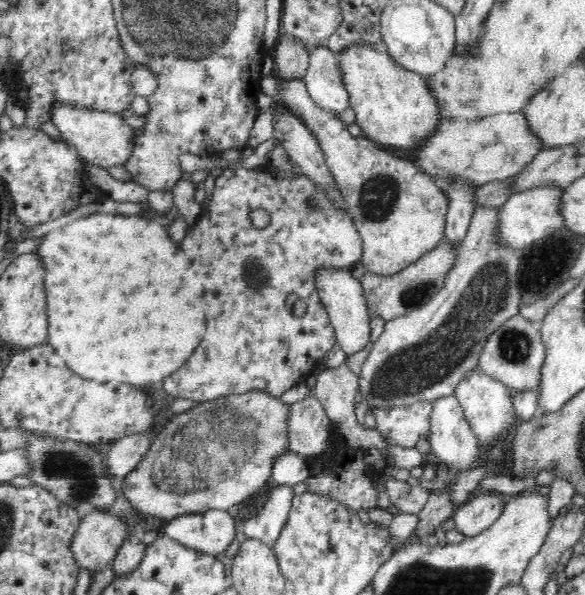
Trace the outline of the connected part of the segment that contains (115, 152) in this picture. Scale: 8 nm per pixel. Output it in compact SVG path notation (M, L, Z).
M59 103L54 108L51 121L59 129L61 139L76 151L82 160L108 169L125 164L126 160L133 154L135 148L134 130L126 124L125 115L116 115L111 112L87 111L69 105Z

